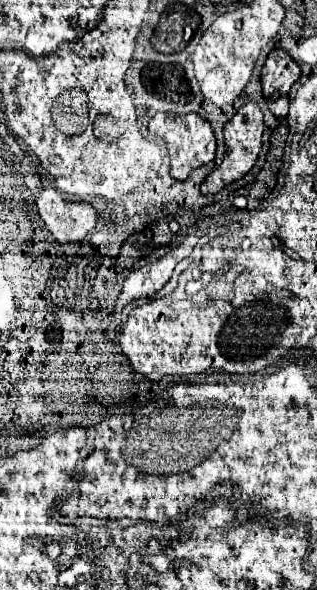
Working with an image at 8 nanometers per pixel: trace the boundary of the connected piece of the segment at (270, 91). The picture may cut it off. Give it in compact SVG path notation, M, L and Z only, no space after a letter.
M274 49L262 67L260 83L268 109L276 117L288 113L288 91L298 79L300 67L294 63L294 59L286 51Z

